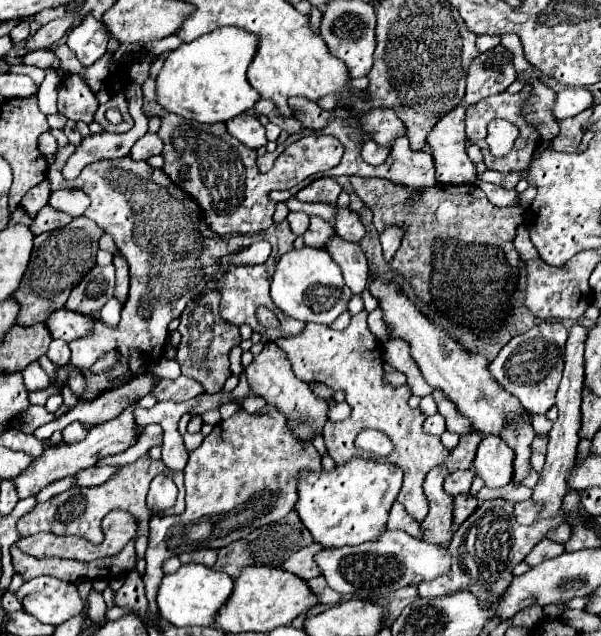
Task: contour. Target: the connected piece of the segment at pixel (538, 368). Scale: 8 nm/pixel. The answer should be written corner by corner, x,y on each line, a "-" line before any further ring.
540,322
528,332
512,338
490,362
490,374
520,400
524,410
532,414
546,414
554,406
554,396
560,384
560,370
564,368
564,342
568,330
560,322

